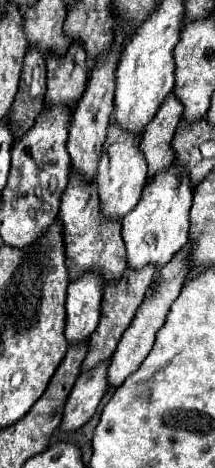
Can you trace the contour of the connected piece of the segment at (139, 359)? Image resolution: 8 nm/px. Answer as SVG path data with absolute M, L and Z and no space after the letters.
M183 249L179 251L179 257L175 257L175 261L171 261L171 265L167 265L167 269L161 269L159 273L159 281L163 281L163 289L159 289L159 293L155 293L155 297L151 297L151 301L143 301L135 319L131 321L129 329L123 333L115 353L109 359L109 367L107 367L107 385L111 389L117 389L133 371L139 369L139 365L145 361L145 357L149 355L153 341L155 341L155 333L161 329L163 325L163 315L167 315L167 309L171 307L171 301L175 301L175 297L179 295L181 287L183 287L183 269L179 269L179 261L183 261Z

